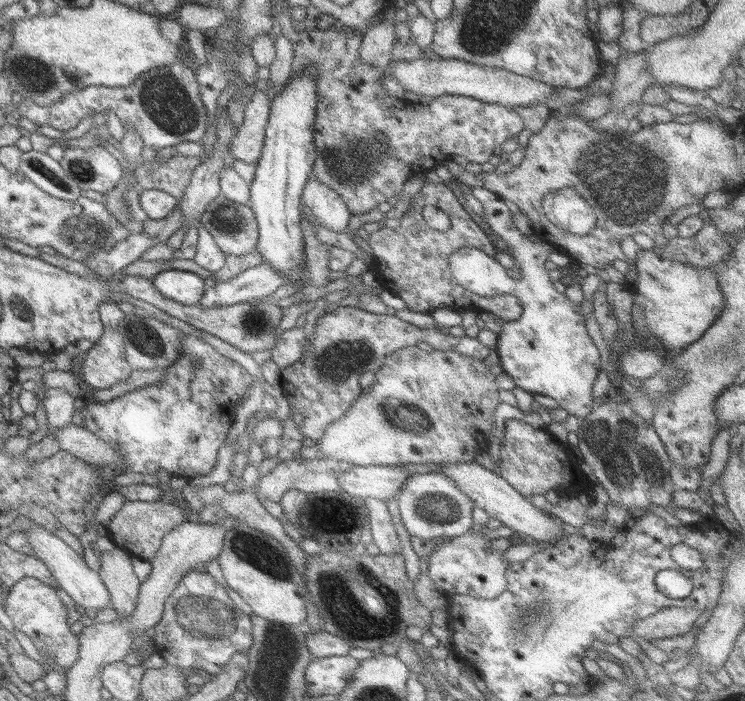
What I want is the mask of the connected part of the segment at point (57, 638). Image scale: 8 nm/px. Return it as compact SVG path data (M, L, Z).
M26 577L20 579L10 587L5 611L10 620L12 620L14 629L16 628L16 630L20 630L20 632L26 634L40 653L45 652L52 659L54 668L68 670L78 661L79 638L70 631L71 625L68 623L68 608L62 603L60 596L56 593L56 589L35 578Z

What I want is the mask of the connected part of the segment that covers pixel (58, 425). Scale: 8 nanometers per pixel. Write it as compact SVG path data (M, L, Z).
M47 387L43 391L42 404L50 431L58 431L71 424L74 411L79 408L78 400L62 388Z

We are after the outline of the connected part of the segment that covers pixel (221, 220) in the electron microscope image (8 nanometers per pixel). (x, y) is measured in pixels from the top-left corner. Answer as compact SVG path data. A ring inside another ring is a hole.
M222 195L217 196L202 214L200 225L213 236L215 243L225 255L242 256L250 253L252 249L257 249L259 231L249 206L235 204Z

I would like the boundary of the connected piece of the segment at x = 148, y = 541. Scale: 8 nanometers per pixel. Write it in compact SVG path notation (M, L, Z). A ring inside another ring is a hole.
M125 501L105 526L109 538L115 546L125 550L130 556L151 559L162 544L164 535L185 521L184 509L180 503Z

